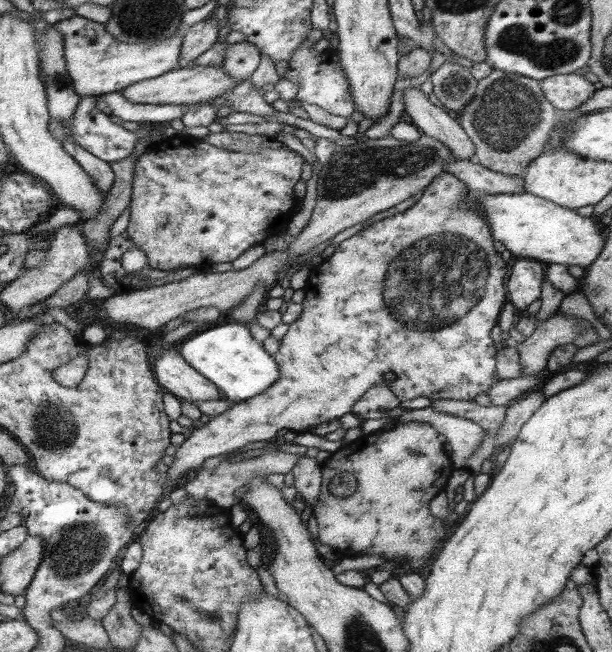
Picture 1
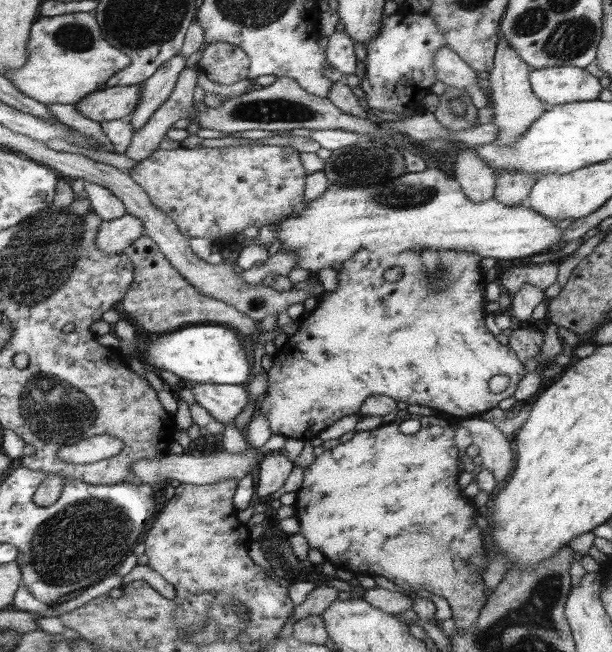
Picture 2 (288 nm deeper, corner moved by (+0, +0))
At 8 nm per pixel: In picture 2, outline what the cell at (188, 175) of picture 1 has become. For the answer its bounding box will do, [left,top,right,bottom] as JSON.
[129,146,305,256]

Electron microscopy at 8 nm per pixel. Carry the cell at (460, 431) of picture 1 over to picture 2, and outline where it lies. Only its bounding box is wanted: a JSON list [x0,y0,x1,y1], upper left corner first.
[459,418,513,480]

